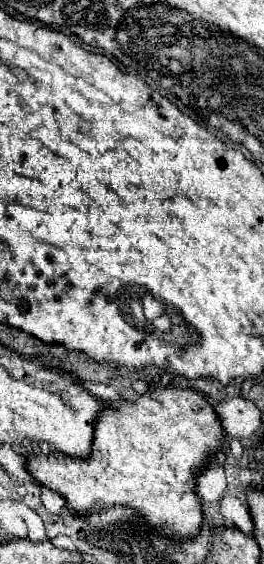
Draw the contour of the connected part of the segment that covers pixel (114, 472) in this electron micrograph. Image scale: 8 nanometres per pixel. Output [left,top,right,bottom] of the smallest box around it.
[28,385,226,539]

